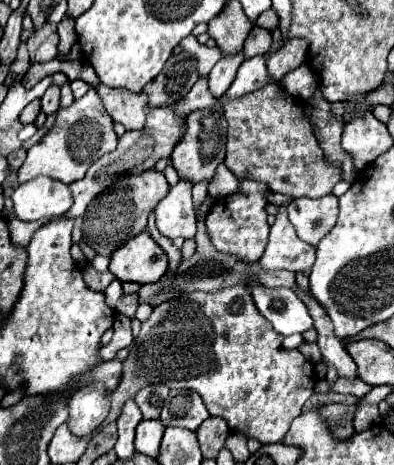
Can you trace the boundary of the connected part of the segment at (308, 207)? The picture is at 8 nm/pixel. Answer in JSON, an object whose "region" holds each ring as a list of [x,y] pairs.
{"region":[[[326,195],[320,199],[294,199],[288,205],[288,217],[298,237],[316,247],[318,241],[336,225],[338,197]]]}

